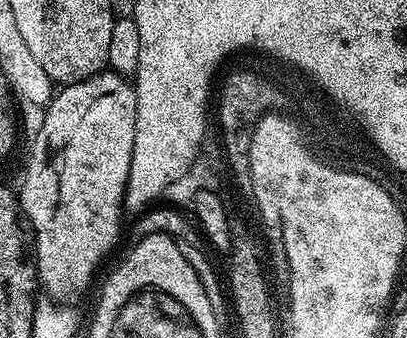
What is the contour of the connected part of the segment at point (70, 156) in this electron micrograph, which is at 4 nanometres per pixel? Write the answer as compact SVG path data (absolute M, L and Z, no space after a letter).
M103 71L101 73L97 73L96 75L92 75L88 79L84 79L83 81L77 81L76 83L72 83L71 85L63 85L61 88L55 92L54 96L50 98L50 104L45 106L44 112L46 113L42 117L42 126L38 129L38 134L34 137L34 146L30 149L30 158L26 161L26 174L22 177L22 193L20 189L20 209L24 214L25 220L26 217L30 220L30 225L34 228L34 253L38 256L38 261L36 260L36 277L40 282L41 288L42 285L47 289L49 296L54 299L62 299L58 297L70 297L73 293L78 293L82 288L85 287L86 284L89 283L90 280L94 277L94 272L98 269L98 264L101 263L102 260L106 257L106 252L109 251L110 248L113 247L114 244L118 241L118 232L122 229L122 213L124 214L124 202L126 199L126 184L128 183L128 171L132 167L132 147L134 146L134 140L136 139L136 107L138 106L138 94L136 92L135 86L131 84L127 78L121 77L120 74L115 73L113 71Z

